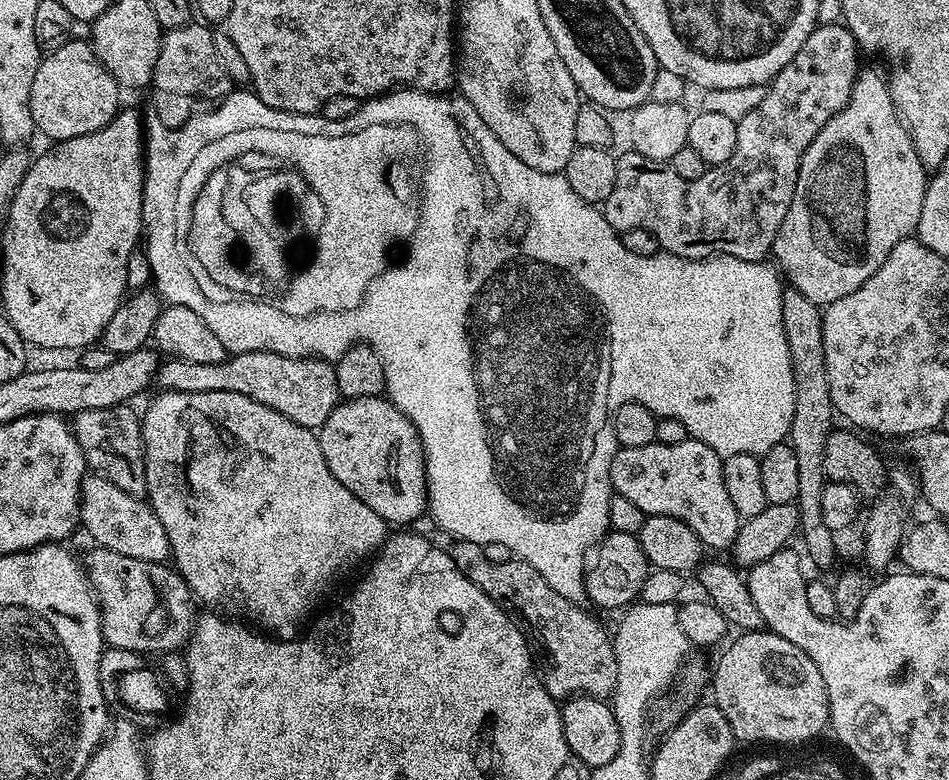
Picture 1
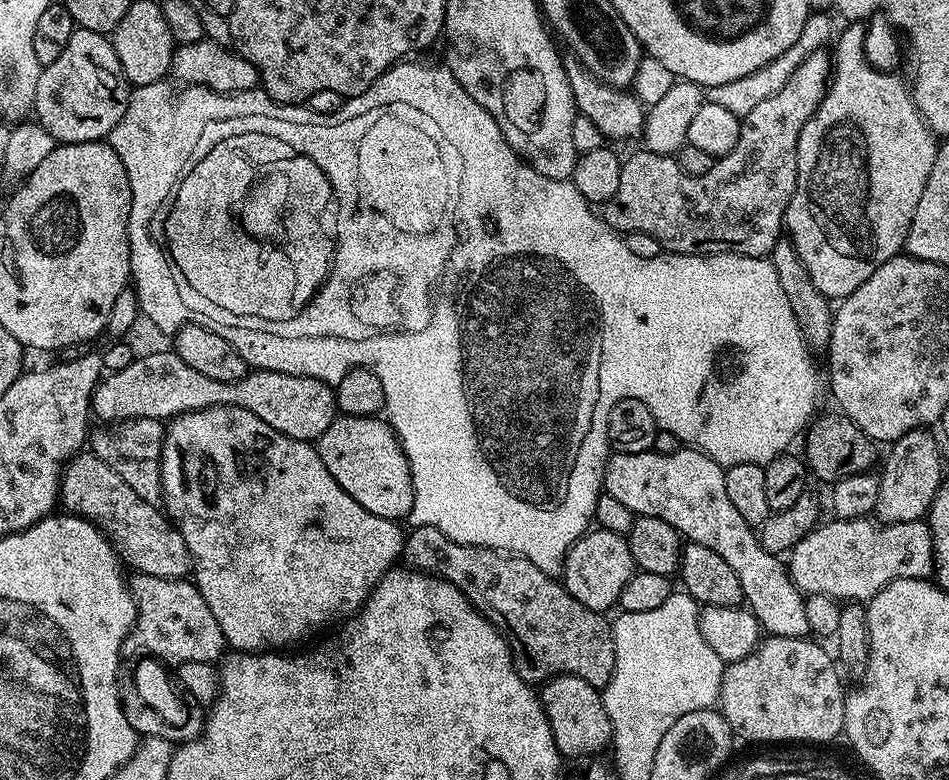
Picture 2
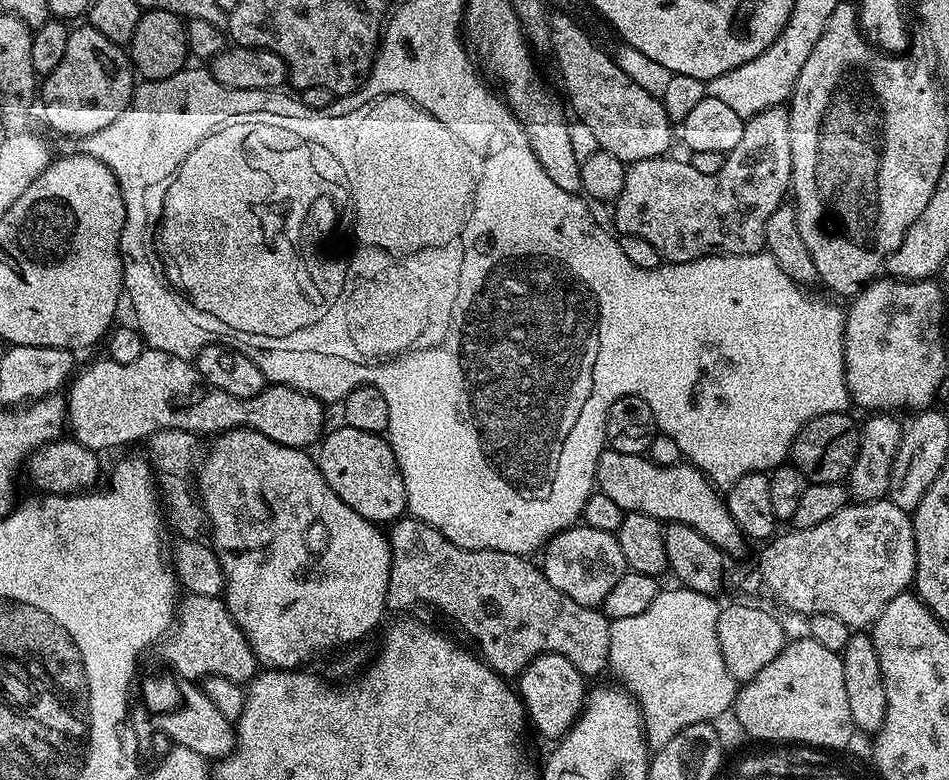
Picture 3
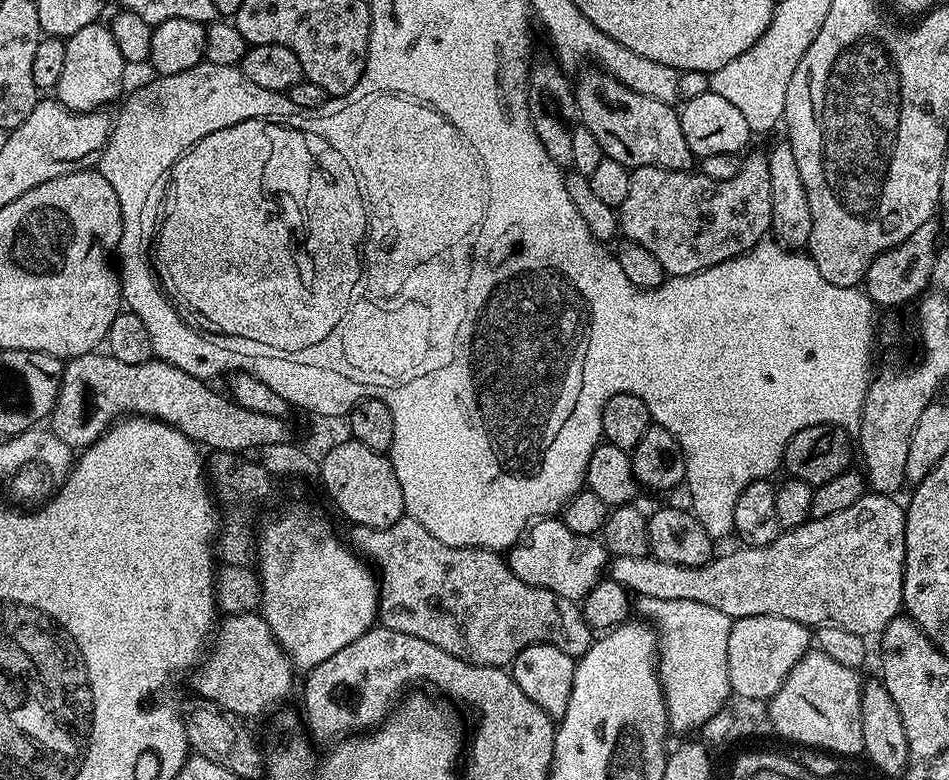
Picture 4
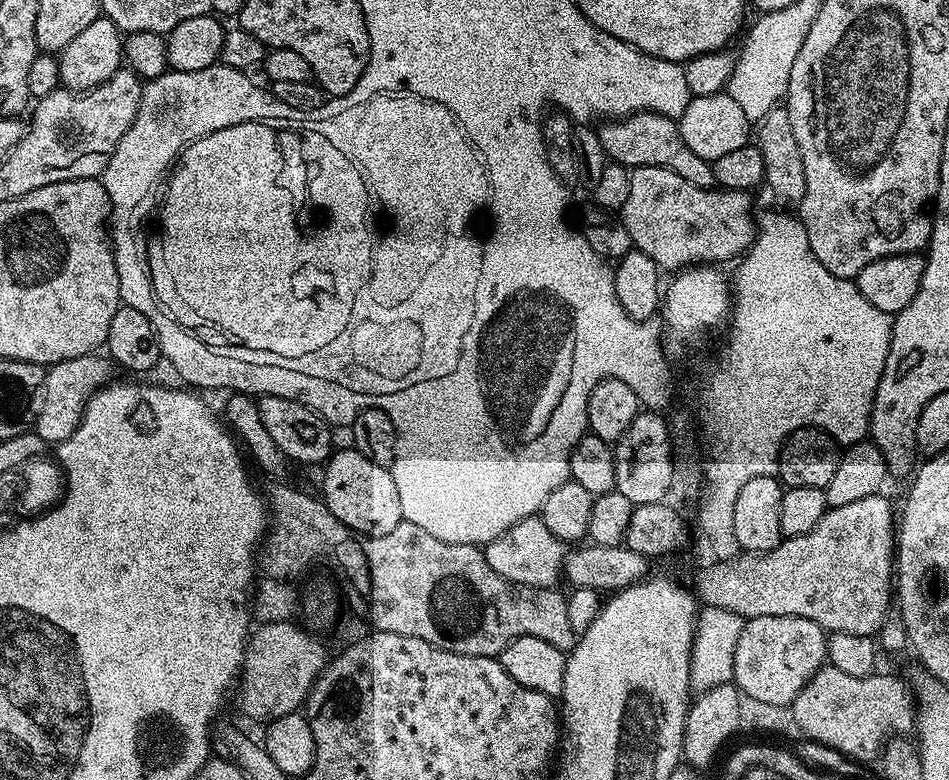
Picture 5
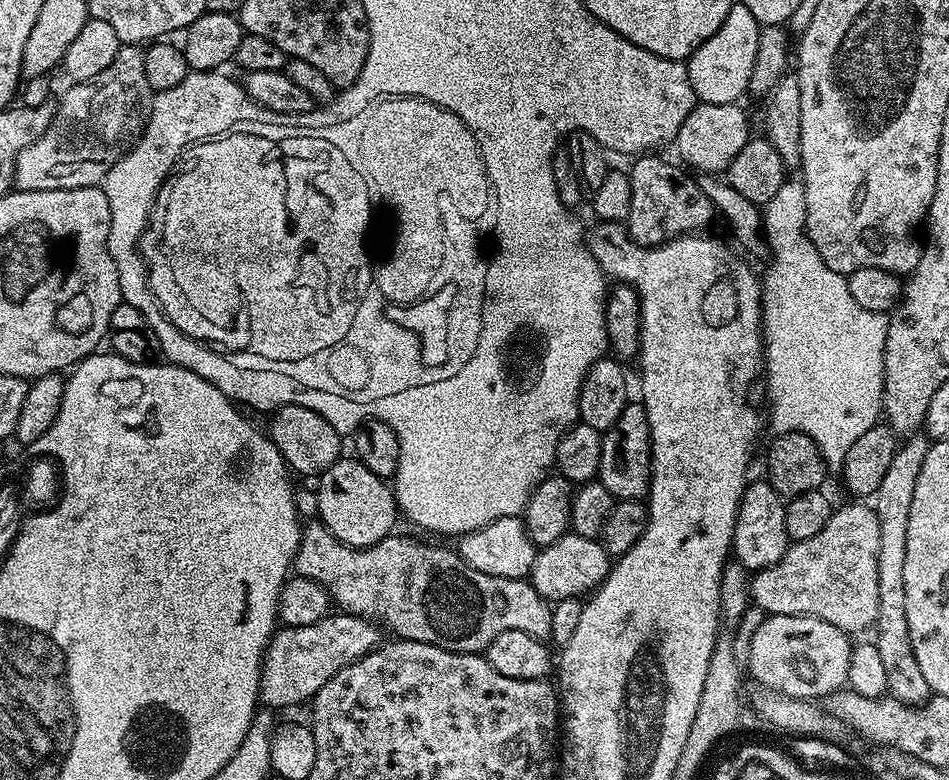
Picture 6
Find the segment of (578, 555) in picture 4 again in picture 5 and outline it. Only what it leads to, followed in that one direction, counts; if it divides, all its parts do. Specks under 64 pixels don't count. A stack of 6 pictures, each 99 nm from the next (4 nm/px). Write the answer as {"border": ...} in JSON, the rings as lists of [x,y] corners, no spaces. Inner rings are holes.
{"border":[[[539,515],[522,518],[522,522],[510,526],[510,530],[483,545],[483,549],[486,562],[490,562],[497,574],[502,574],[502,578],[510,582],[531,588],[556,588],[561,583],[564,559],[569,553],[566,545],[546,530]]]}

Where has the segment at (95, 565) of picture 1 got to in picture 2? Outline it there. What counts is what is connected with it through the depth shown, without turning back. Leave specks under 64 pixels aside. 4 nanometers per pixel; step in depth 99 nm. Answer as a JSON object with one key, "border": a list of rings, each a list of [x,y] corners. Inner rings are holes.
{"border":[[[145,572],[133,575],[130,580],[132,599],[136,601],[136,621],[124,639],[123,655],[135,658],[155,658],[163,660],[165,665],[177,666],[186,662],[213,663],[225,655],[226,645],[222,626],[214,619],[210,606],[206,606],[206,598],[196,589],[191,579],[171,580],[170,578],[154,578]]]}

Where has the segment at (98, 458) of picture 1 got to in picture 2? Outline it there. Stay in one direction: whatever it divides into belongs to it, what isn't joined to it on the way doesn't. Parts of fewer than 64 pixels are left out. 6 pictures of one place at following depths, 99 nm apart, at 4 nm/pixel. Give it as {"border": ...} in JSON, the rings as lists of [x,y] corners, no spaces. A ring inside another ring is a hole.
{"border":[[[138,418],[137,420],[117,420],[105,423],[100,429],[93,431],[90,436],[90,451],[110,470],[118,470],[119,476],[138,493],[142,502],[160,506],[164,503],[162,490],[162,446],[166,428],[163,423],[154,418]]]}

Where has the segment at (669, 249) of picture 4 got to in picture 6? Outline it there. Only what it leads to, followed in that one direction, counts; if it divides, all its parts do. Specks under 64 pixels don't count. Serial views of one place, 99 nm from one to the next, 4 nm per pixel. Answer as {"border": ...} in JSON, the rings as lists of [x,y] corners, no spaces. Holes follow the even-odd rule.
{"border":[[[660,154],[637,155],[633,159],[636,161],[632,168],[627,169],[630,182],[630,214],[626,227],[632,235],[632,241],[646,249],[665,244],[679,236],[699,233],[707,229],[704,227],[711,222],[712,216],[714,217],[710,198],[702,194],[696,184],[696,176],[685,171],[679,163],[671,164],[656,155]]]}

